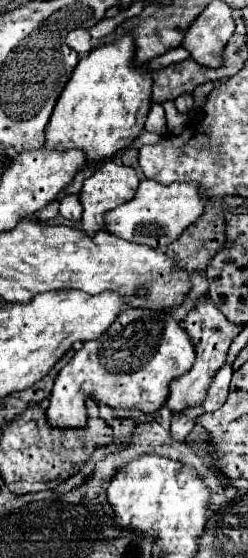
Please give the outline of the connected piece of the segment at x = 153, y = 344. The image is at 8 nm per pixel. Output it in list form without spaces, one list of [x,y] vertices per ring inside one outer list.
[[[125,308],[97,340],[85,342],[59,372],[45,410],[47,422],[57,428],[85,428],[87,398],[111,408],[137,408],[153,414],[165,404],[169,382],[189,372],[193,358],[189,336],[167,312]]]

